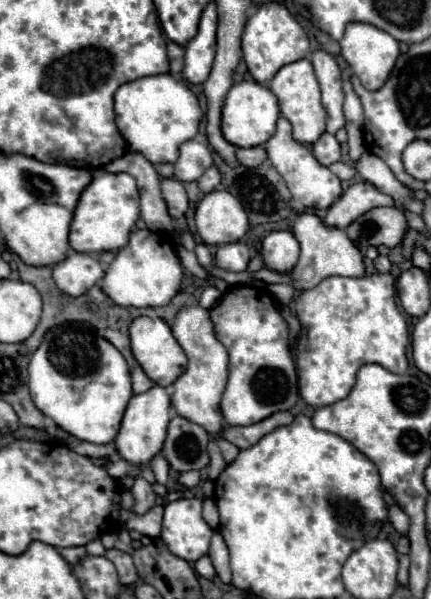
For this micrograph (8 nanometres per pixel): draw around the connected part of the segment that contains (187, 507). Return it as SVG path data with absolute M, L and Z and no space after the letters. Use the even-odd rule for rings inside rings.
M178 499L164 507L160 537L174 555L186 559L188 563L194 563L208 553L212 533L214 531L202 519L200 499Z

